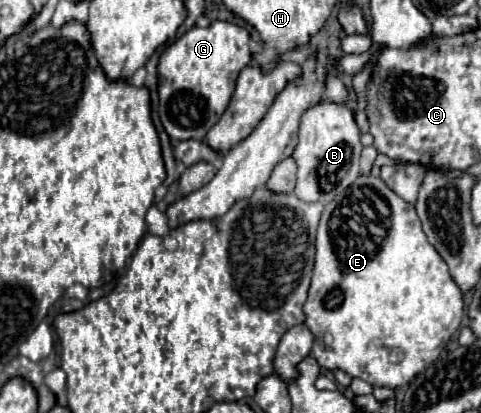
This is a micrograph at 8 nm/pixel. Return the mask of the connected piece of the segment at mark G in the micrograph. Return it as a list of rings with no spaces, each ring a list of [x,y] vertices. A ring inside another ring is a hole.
[[[213,22],[207,28],[191,28],[177,38],[159,60],[159,118],[173,140],[203,140],[209,128],[225,112],[237,72],[251,64],[249,32],[231,22]]]

